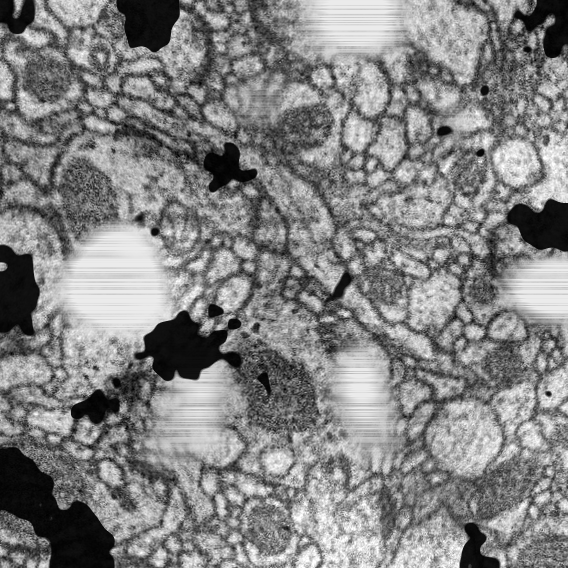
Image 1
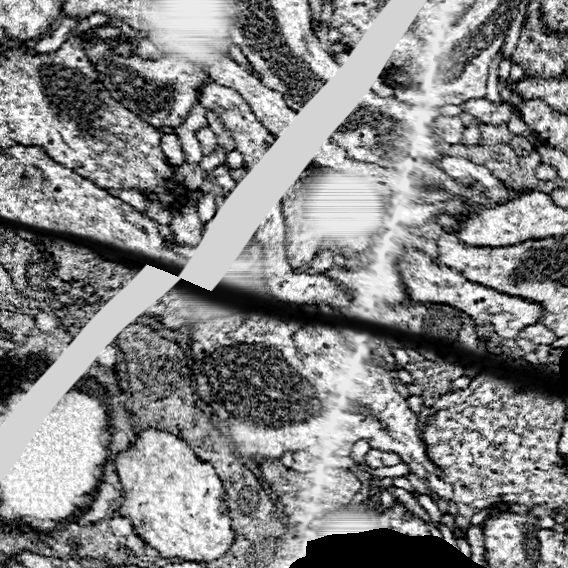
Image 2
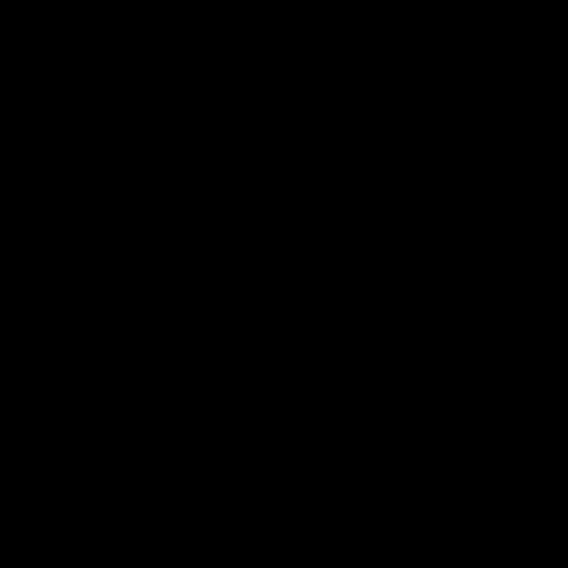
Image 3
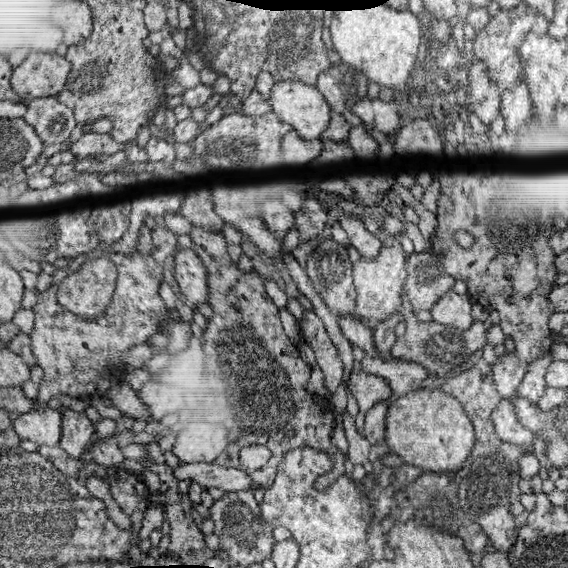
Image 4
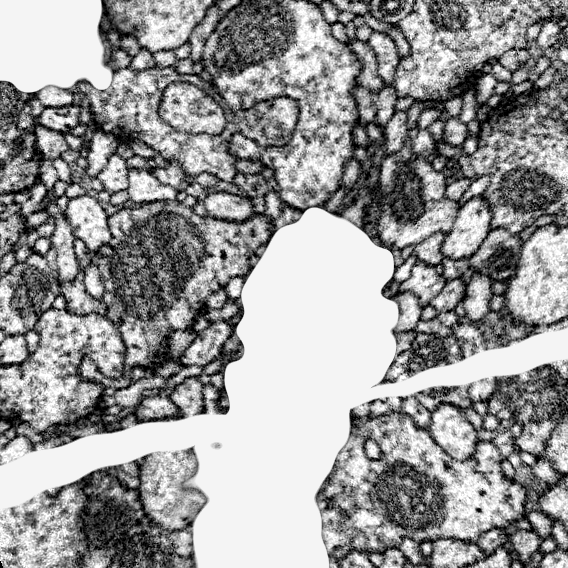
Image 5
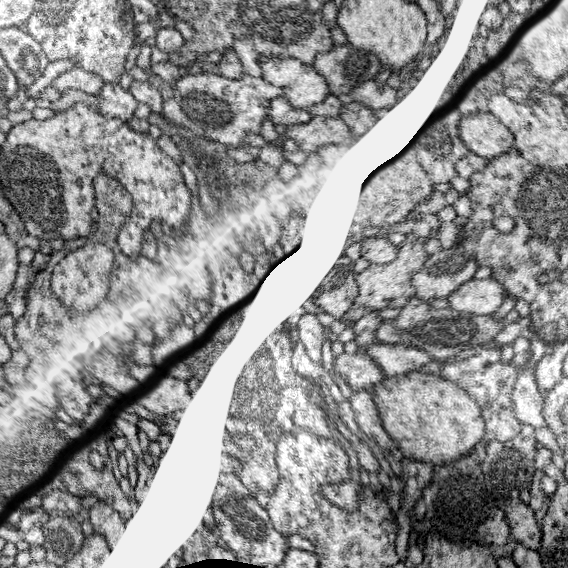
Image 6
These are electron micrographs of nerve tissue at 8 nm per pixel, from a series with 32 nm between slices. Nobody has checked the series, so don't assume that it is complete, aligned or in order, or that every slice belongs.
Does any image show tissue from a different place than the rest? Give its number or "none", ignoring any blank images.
2

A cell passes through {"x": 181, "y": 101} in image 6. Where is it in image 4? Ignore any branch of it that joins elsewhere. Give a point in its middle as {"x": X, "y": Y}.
{"x": 240, "y": 154}

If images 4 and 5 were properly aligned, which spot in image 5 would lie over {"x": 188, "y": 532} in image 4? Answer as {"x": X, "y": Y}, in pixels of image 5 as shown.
{"x": 6, "y": 238}

